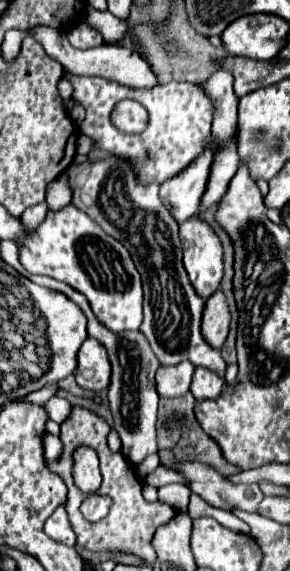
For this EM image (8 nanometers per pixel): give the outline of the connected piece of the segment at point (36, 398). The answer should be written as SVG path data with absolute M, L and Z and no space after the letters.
M50 386L50 388L42 388L42 390L38 390L38 392L32 392L32 394L28 394L28 396L24 396L22 400L26 400L28 404L44 404L46 400L50 400L50 396L54 396L54 392L56 392L56 386Z

